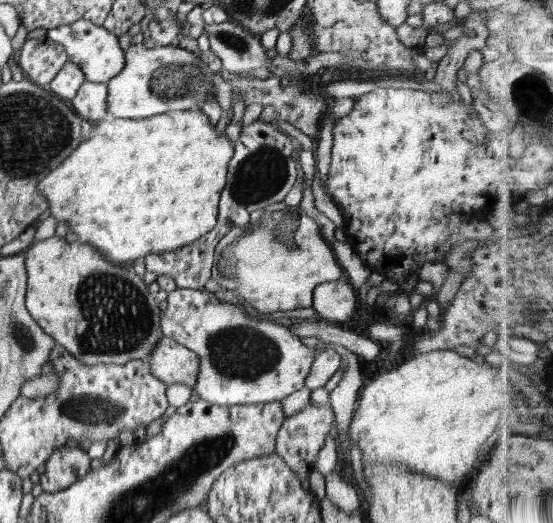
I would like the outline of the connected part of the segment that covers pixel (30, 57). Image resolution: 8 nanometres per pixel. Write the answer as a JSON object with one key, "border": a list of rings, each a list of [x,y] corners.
{"border":[[[47,35],[26,40],[21,50],[17,61],[24,77],[45,88],[68,62],[63,45]]]}

